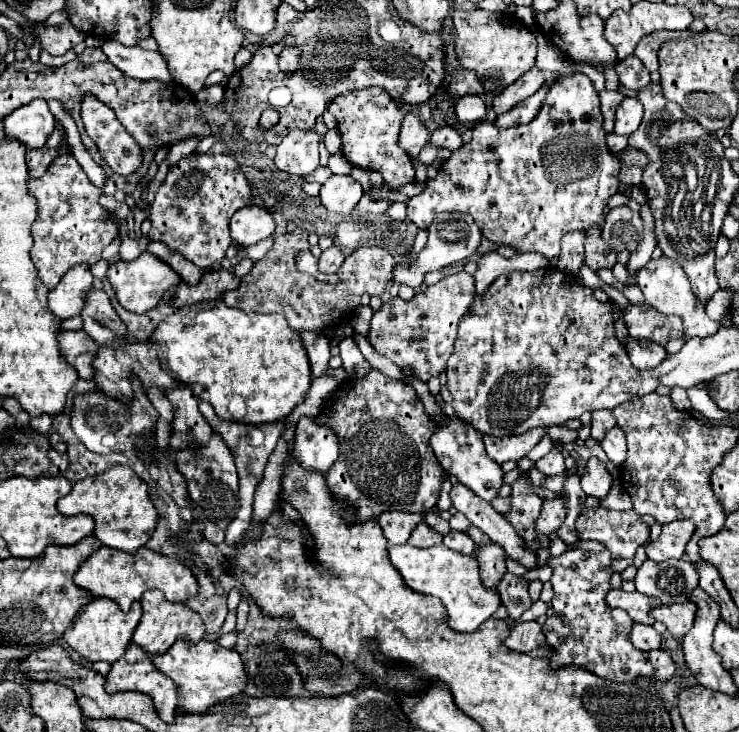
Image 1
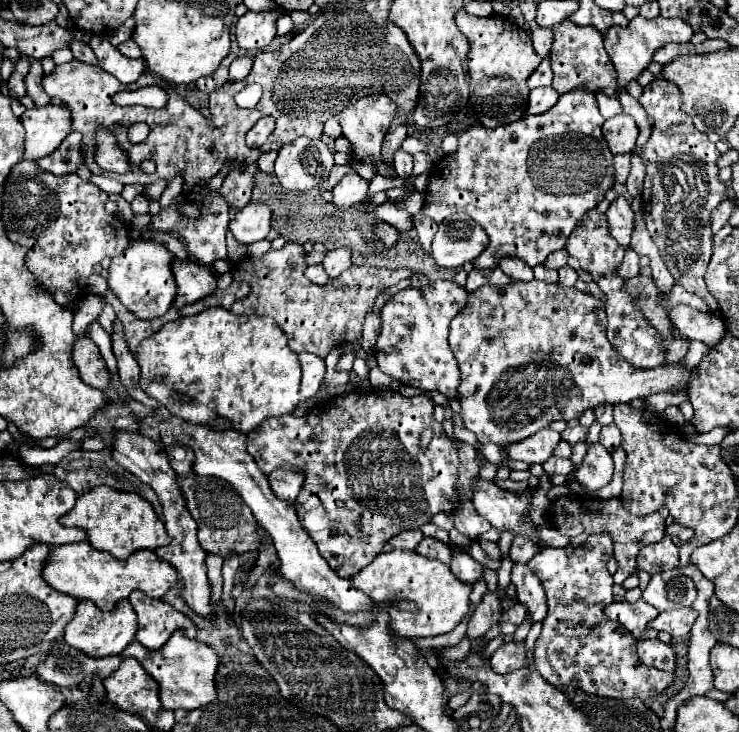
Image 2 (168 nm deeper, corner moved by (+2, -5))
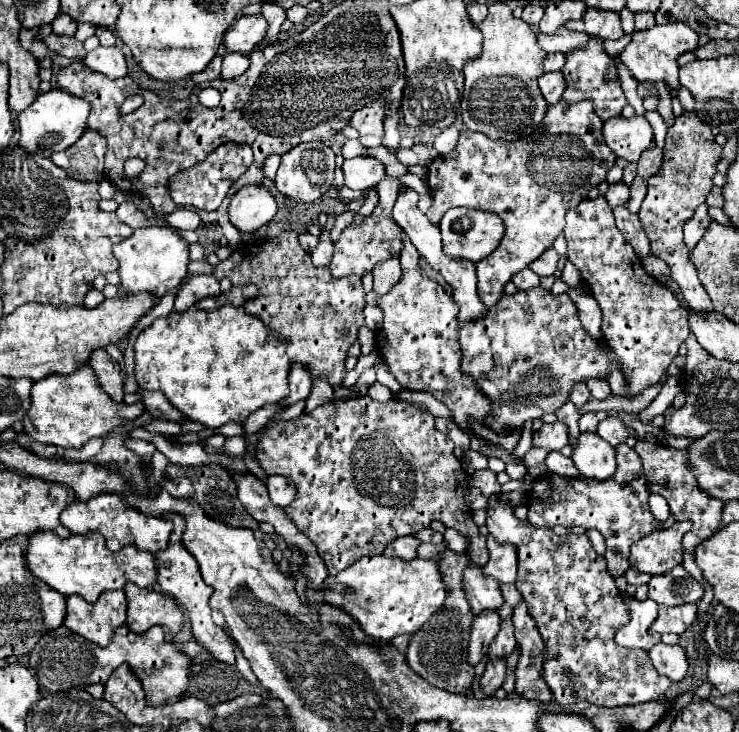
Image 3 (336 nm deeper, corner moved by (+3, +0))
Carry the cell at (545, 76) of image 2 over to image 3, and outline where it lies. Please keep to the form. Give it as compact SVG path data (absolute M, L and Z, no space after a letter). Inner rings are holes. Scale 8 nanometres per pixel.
M549 53L543 59L543 71L559 71L563 67L563 53Z

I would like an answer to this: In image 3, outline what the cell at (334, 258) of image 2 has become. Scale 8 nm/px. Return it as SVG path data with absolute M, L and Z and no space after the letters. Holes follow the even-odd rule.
M369 215L363 225L349 224L349 227L341 233L339 241L335 243L335 255L329 265L331 275L335 277L347 277L347 275L363 275L365 271L371 271L379 261L391 257L393 253L401 251L401 227L393 219L379 219Z

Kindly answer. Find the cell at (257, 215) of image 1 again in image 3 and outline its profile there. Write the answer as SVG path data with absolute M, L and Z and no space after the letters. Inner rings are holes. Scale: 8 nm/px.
M245 185L229 203L229 219L241 233L255 233L277 213L275 197L261 185Z

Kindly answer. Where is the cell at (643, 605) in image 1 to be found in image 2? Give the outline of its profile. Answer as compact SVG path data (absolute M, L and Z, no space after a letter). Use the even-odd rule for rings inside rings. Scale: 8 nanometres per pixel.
M614 602L606 608L604 612L608 620L618 622L626 632L630 632L636 640L644 638L644 632L648 628L648 623L655 618L657 610L644 602Z

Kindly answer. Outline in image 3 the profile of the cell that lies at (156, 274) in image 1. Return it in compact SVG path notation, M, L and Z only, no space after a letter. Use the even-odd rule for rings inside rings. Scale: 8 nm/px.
M147 227L135 229L133 235L113 247L113 255L119 261L121 287L135 295L141 291L151 293L155 299L161 299L167 291L175 289L187 275L189 247L187 243L169 227Z

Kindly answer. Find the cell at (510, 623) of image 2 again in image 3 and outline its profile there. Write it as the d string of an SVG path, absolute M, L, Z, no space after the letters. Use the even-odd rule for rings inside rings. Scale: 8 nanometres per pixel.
M509 617L501 621L501 629L489 647L489 657L507 657L515 649L515 645L517 641L513 637L513 621Z

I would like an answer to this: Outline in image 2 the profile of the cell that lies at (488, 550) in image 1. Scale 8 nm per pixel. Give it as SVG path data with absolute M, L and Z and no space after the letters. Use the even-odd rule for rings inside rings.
M486 592L486 596L482 598L480 606L476 608L476 612L472 614L470 622L468 622L468 632L466 636L470 640L476 640L476 638L484 638L484 634L494 626L498 624L502 616L502 608L500 608L500 602L498 598L492 594L492 592Z

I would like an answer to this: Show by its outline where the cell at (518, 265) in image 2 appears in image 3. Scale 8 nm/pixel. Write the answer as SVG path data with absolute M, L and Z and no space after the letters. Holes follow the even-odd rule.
M527 267L527 269L519 271L517 275L513 275L511 281L517 285L517 289L531 289L531 287L537 287L537 285L539 285L539 275L535 275L535 273Z

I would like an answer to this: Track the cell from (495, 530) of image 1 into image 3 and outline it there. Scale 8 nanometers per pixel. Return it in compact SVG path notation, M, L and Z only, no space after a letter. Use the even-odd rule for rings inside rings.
M527 601L521 603L513 611L513 625L515 625L515 639L521 647L521 657L515 669L515 691L525 695L525 699L537 699L541 703L549 703L553 699L547 683L543 681L543 651L545 643L535 627L533 617L527 611Z

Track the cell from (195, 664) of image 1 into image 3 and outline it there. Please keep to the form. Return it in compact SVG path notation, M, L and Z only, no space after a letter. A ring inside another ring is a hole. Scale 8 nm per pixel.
M59 627L47 631L35 649L29 653L29 665L37 671L39 683L47 691L69 691L71 687L87 687L93 683L105 683L113 673L113 667L127 663L143 683L147 693L147 703L153 707L161 707L165 703L173 703L187 695L187 687L191 681L191 657L175 647L171 639L167 639L167 627L151 627L147 635L135 635L127 627L119 627L111 645L99 647L71 631L67 627Z

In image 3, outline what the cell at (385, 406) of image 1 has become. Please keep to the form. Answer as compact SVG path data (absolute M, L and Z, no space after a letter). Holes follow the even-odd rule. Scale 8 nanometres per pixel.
M371 397L333 399L319 405L311 413L303 413L297 419L275 421L271 419L261 431L257 443L257 461L267 473L279 473L293 479L297 495L285 513L305 533L323 557L329 575L351 567L365 555L381 555L387 543L401 535L415 535L429 527L433 519L445 523L445 527L457 529L467 537L469 559L485 567L489 561L489 549L485 537L479 533L471 519L471 511L465 503L465 491L469 489L467 473L455 457L455 443L435 429L433 415L399 397L379 403Z

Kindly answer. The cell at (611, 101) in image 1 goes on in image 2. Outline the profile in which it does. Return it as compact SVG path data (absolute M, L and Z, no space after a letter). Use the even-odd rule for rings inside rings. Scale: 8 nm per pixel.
M636 16L634 20L628 22L626 28L614 28L610 32L604 34L604 46L606 52L610 56L610 60L616 66L618 72L618 86L626 86L632 78L638 78L648 64L652 62L652 56L658 48L670 44L670 42L690 42L692 38L692 28L690 24L684 24L684 20L680 18L652 18L652 20L644 20L642 16Z

